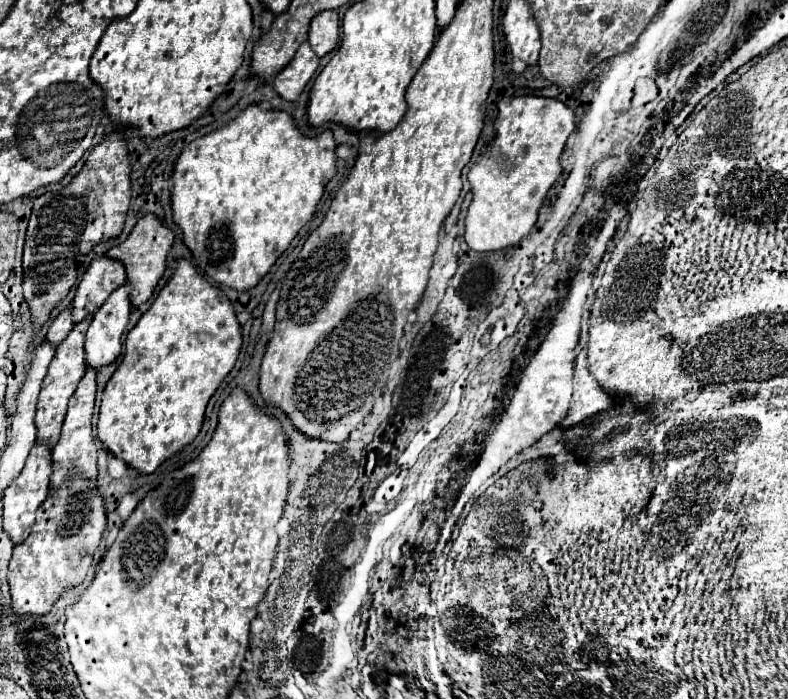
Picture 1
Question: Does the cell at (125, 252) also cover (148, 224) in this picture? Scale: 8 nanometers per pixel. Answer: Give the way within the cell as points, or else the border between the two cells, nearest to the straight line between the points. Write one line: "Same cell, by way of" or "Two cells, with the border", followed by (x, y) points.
Same cell, by way of (146, 245)

